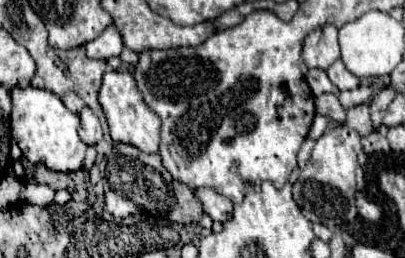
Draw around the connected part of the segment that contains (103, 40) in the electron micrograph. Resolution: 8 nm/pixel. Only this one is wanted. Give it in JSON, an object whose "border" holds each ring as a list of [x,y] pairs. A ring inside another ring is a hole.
{"border":[[[109,26],[95,40],[85,44],[87,56],[97,58],[97,60],[109,60],[111,56],[119,56],[123,48],[125,48],[123,46],[123,36],[115,26]]]}

